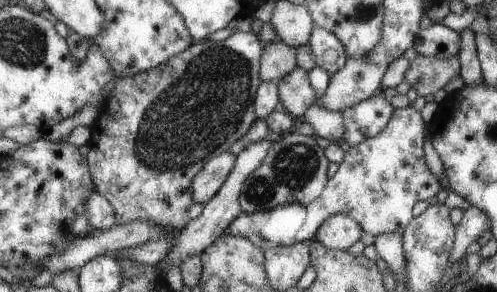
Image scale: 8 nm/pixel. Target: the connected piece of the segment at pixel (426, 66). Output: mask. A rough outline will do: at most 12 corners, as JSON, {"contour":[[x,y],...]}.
{"contour":[[417,54],[403,80],[431,99],[460,73],[456,56],[440,60]]}

